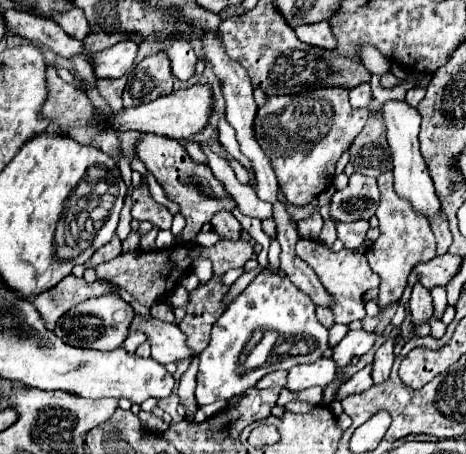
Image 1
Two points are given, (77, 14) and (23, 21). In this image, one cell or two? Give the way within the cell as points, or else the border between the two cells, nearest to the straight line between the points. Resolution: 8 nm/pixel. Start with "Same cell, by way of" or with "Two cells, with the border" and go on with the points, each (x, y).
Two cells, with the border (52, 19), (55, 22), (57, 22), (59, 26), (62, 26), (63, 30), (65, 30), (65, 32), (68, 35), (71, 35), (73, 38), (82, 41)

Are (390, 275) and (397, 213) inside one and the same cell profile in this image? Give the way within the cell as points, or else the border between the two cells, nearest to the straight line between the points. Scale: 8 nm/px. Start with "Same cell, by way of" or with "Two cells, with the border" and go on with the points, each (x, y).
Same cell, by way of (396, 244)

